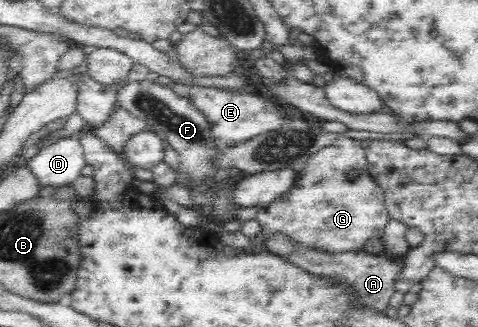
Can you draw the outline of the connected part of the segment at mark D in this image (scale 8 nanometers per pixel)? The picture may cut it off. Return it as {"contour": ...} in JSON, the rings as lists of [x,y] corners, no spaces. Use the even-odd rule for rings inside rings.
{"contour":[[[66,137],[43,146],[26,164],[41,186],[70,186],[86,162],[79,140]]]}

